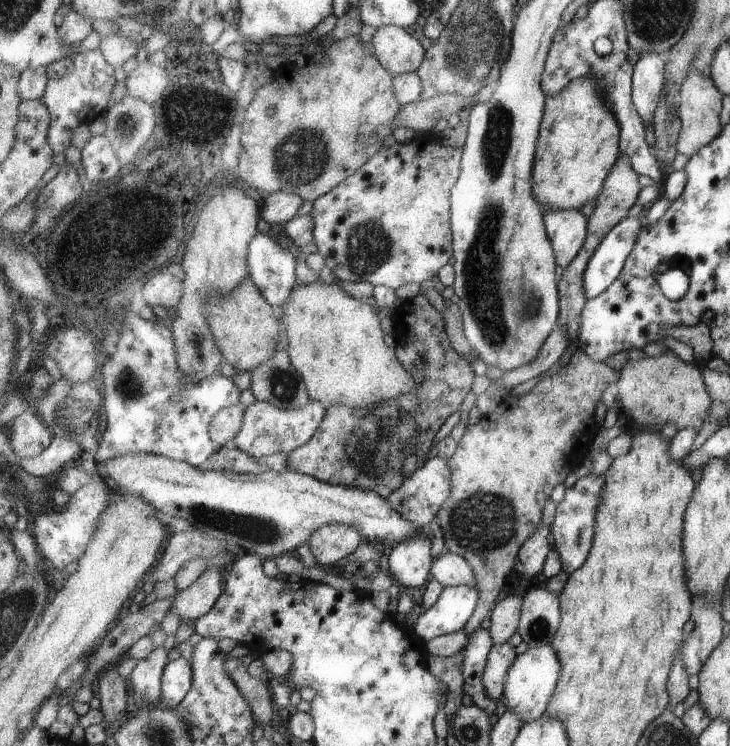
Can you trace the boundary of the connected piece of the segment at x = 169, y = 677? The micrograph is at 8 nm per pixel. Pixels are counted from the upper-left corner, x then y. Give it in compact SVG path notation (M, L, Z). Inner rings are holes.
M183 657L172 660L164 670L162 678L162 702L168 709L175 709L185 700L193 684L193 669Z

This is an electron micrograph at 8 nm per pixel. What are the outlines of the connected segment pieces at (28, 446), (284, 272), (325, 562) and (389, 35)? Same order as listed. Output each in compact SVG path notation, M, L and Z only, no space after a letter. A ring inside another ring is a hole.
M25 412L14 420L10 441L17 458L25 460L41 456L54 437L41 416Z
M259 233L251 241L249 246L248 264L251 278L264 297L279 310L289 298L293 298L293 288L297 286L298 279L295 270L297 270L297 259L287 248L283 248L277 240L273 240L269 234Z
M335 522L317 530L308 543L320 570L325 571L339 560L350 557L364 542L356 526Z
M381 26L371 42L374 55L395 76L417 72L425 60L426 50L421 46L420 36L411 35L400 26Z

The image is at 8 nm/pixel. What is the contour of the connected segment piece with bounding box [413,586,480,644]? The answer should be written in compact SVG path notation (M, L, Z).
M476 586L445 587L437 604L418 616L413 631L429 644L436 638L465 630L479 601Z

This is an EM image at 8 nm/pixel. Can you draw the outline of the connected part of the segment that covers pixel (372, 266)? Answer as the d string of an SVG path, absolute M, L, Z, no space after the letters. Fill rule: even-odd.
M432 131L414 132L414 136L408 143L395 143L388 148L383 148L359 170L333 188L329 194L321 196L313 203L310 215L313 217L314 226L314 242L319 253L324 257L326 266L335 272L338 281L345 282L371 282L371 284L385 285L393 290L401 288L403 284L409 282L427 282L428 280L436 280L438 273L453 261L454 238L452 230L452 192L457 184L462 171L462 161L464 149L455 146L443 146L438 142L438 134Z

